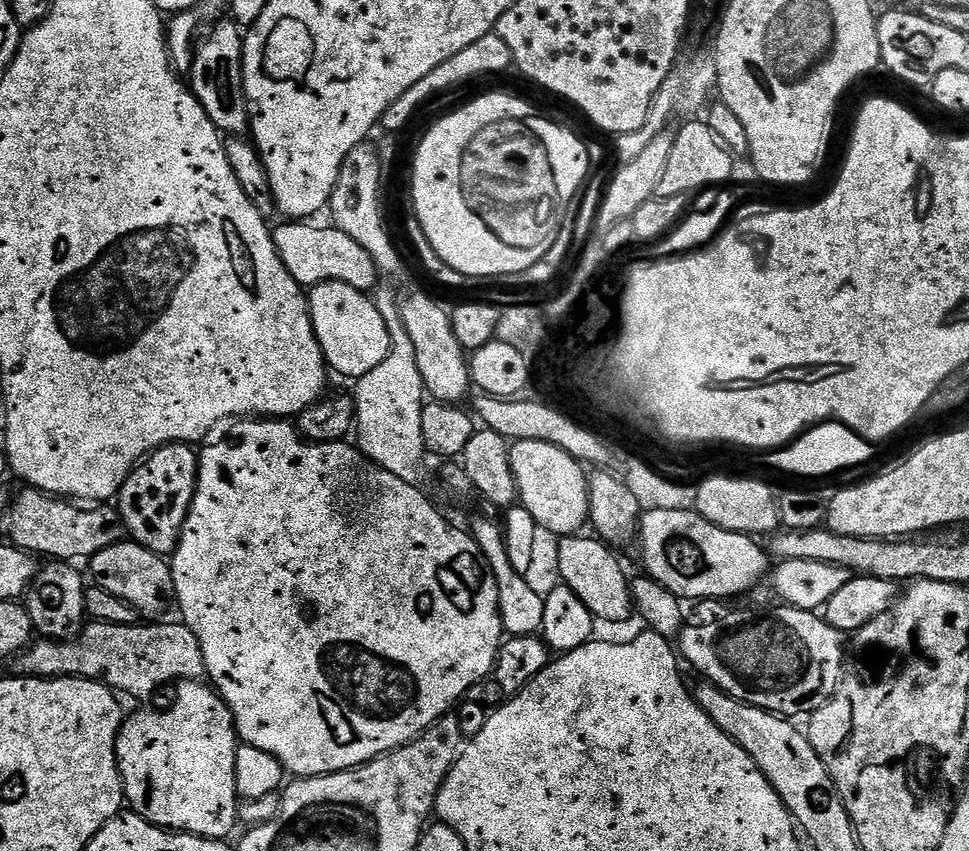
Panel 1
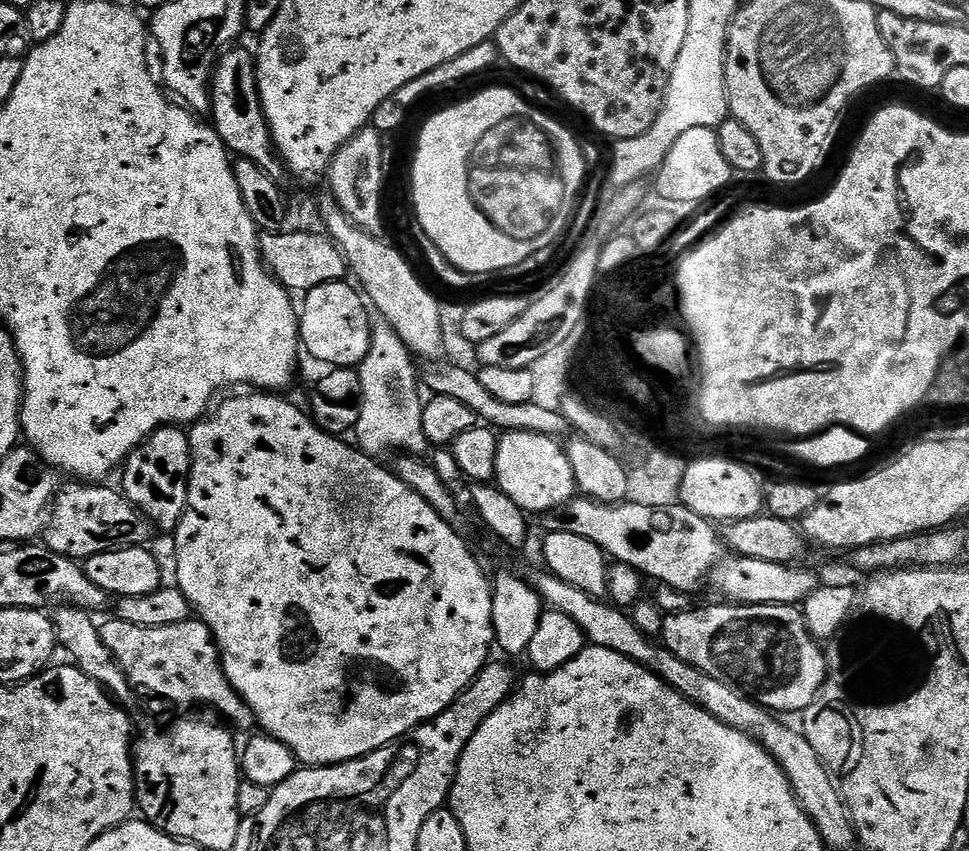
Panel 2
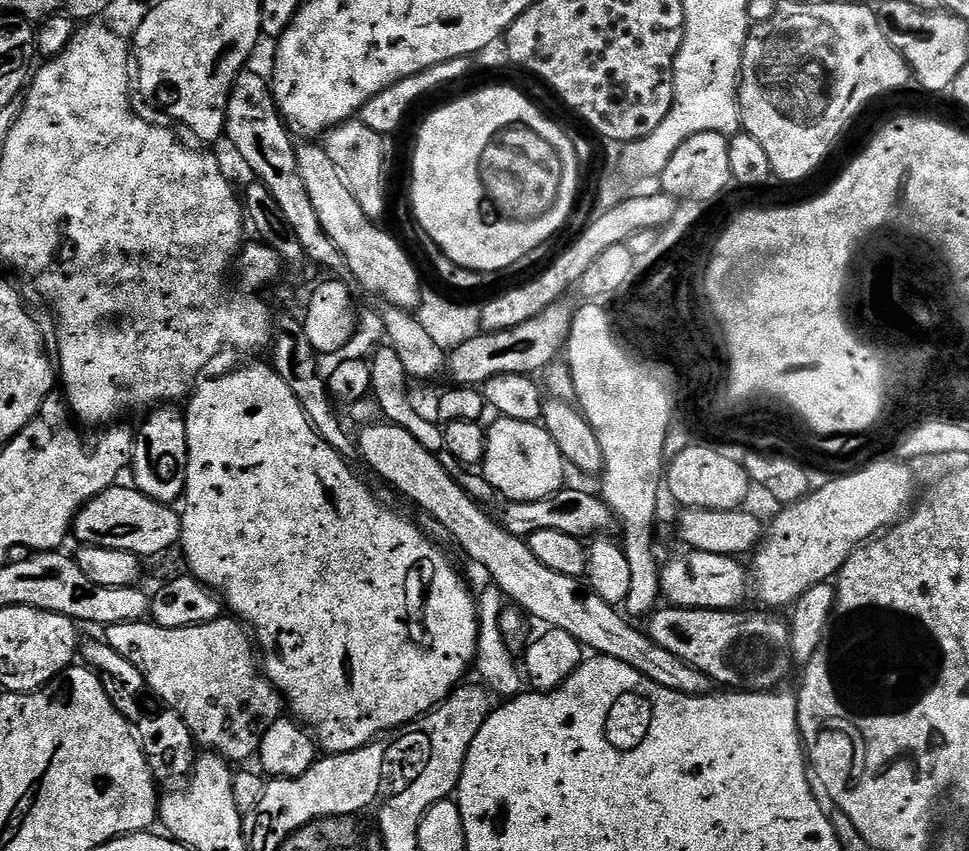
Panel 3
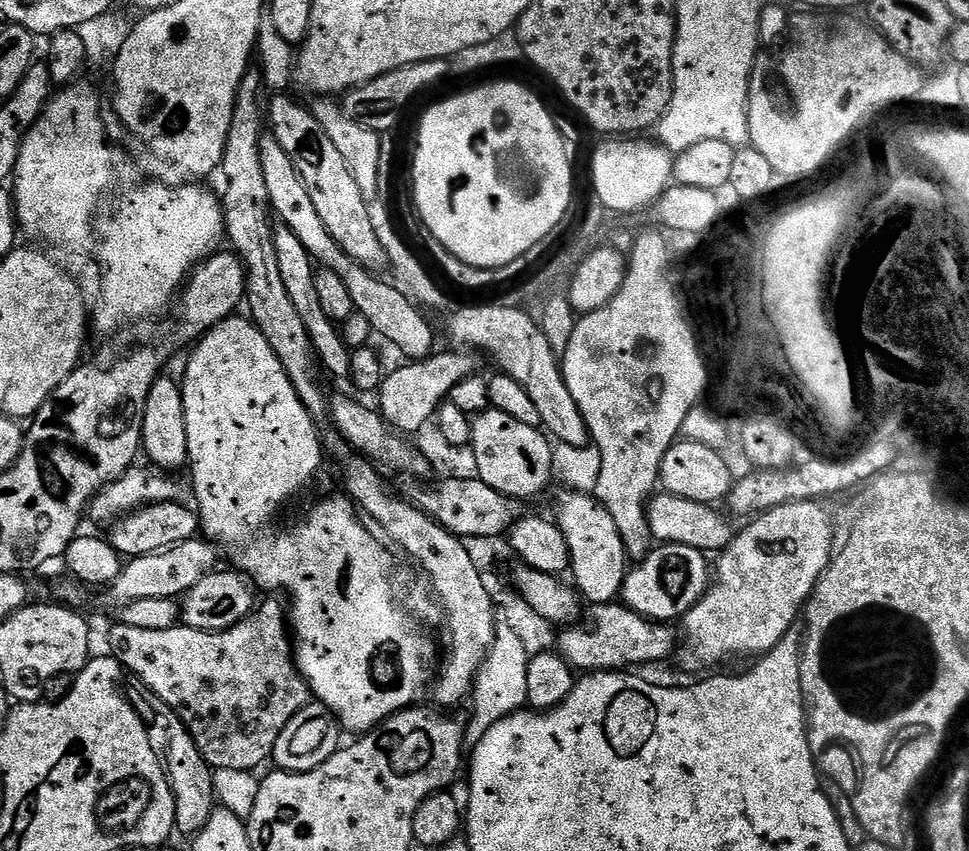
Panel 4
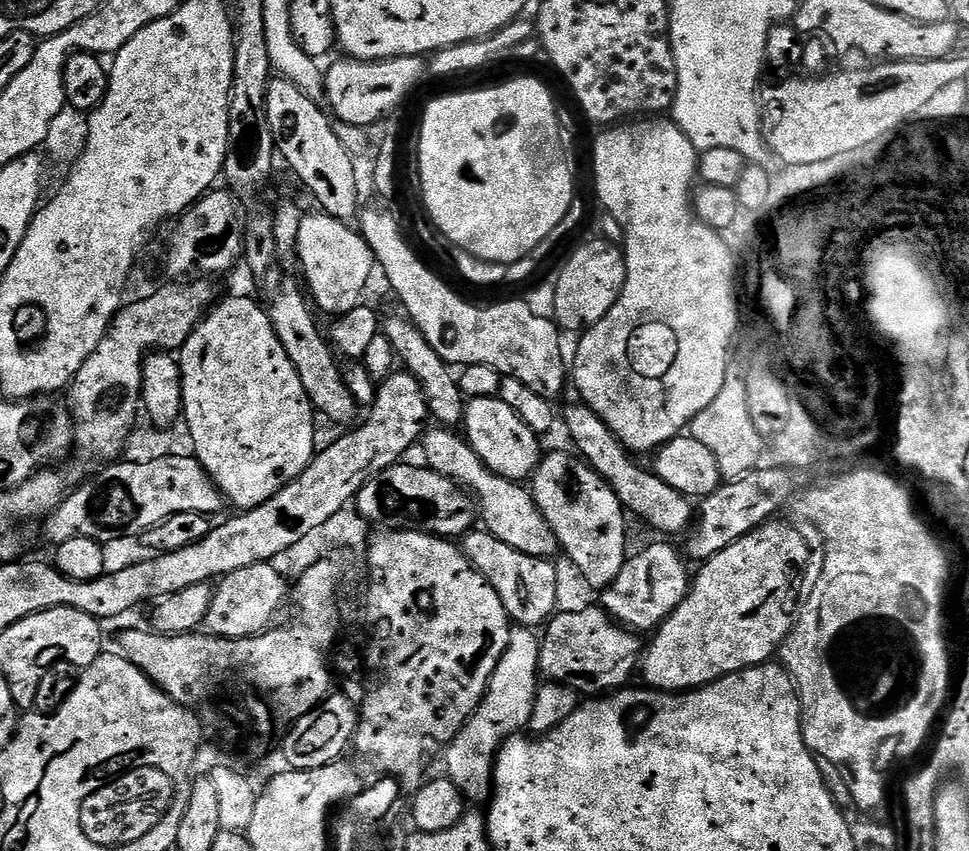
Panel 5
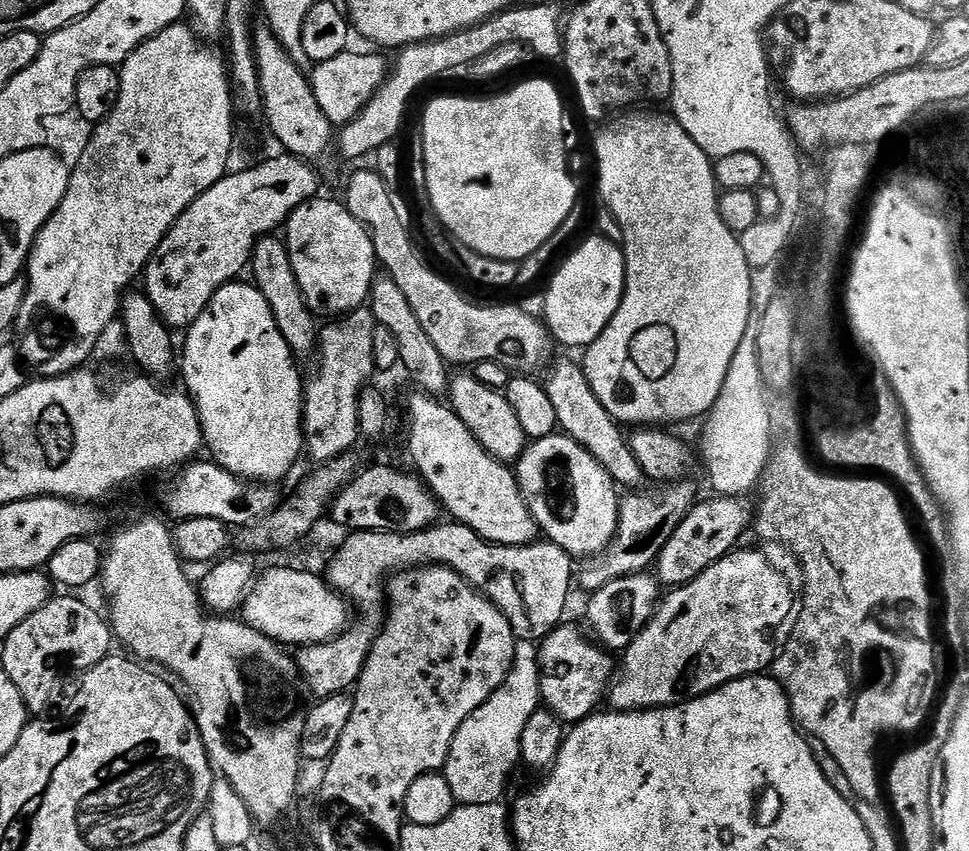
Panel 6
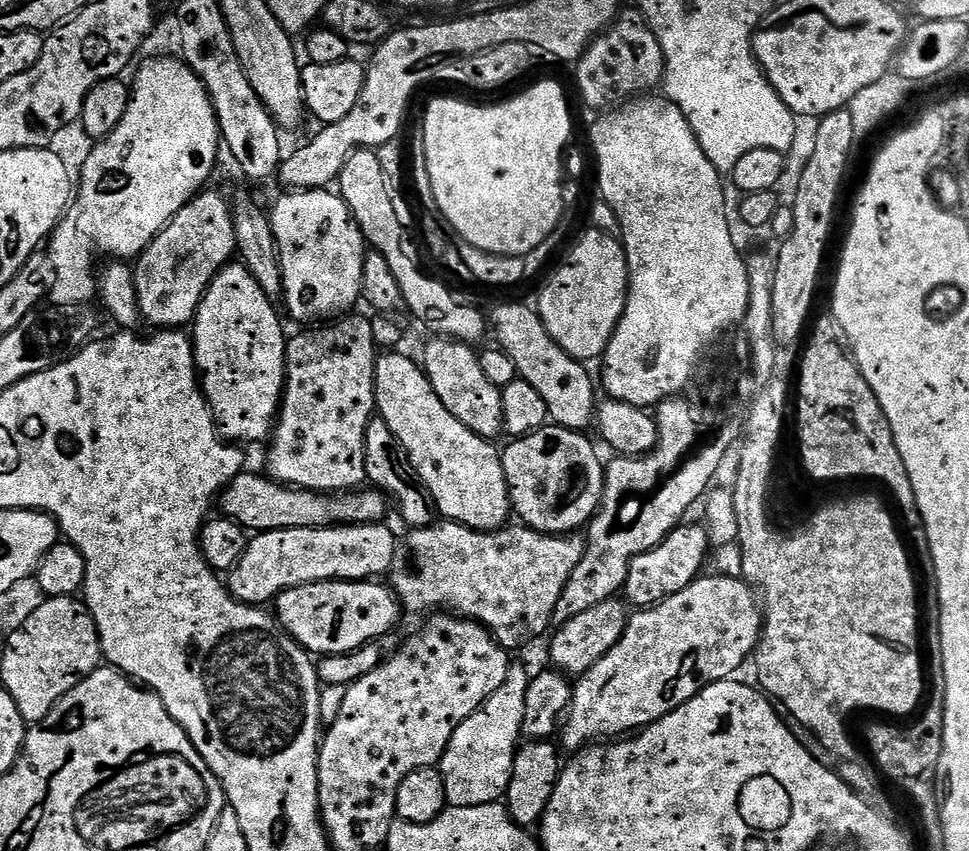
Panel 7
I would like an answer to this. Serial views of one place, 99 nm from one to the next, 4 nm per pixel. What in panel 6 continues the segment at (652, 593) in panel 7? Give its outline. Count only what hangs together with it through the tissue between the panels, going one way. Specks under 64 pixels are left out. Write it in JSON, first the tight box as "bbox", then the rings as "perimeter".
{"bbox":[654,496,752,588],"perimeter":[[[710,496],[710,499],[701,499],[693,505],[691,511],[684,516],[682,522],[675,528],[674,534],[666,542],[663,550],[656,555],[656,563],[654,565],[654,575],[661,585],[668,588],[680,587],[688,584],[698,574],[704,572],[713,565],[714,562],[722,559],[733,551],[735,544],[742,536],[744,530],[752,522],[752,508],[747,504],[747,499],[735,496]]]}

